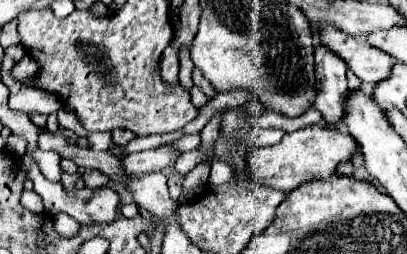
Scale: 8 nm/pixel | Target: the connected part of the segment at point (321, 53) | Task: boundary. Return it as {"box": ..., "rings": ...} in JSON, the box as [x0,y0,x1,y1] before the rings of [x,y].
{"box":[315,44,347,124],"rings":[[[323,44],[315,46],[315,78],[317,98],[315,108],[323,114],[327,124],[337,124],[343,114],[343,96],[347,94],[347,64]]]}

